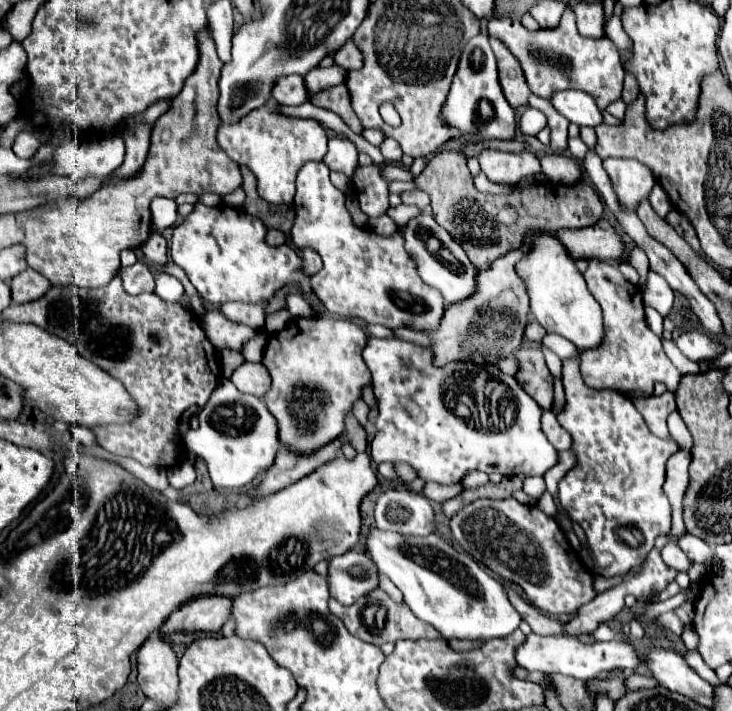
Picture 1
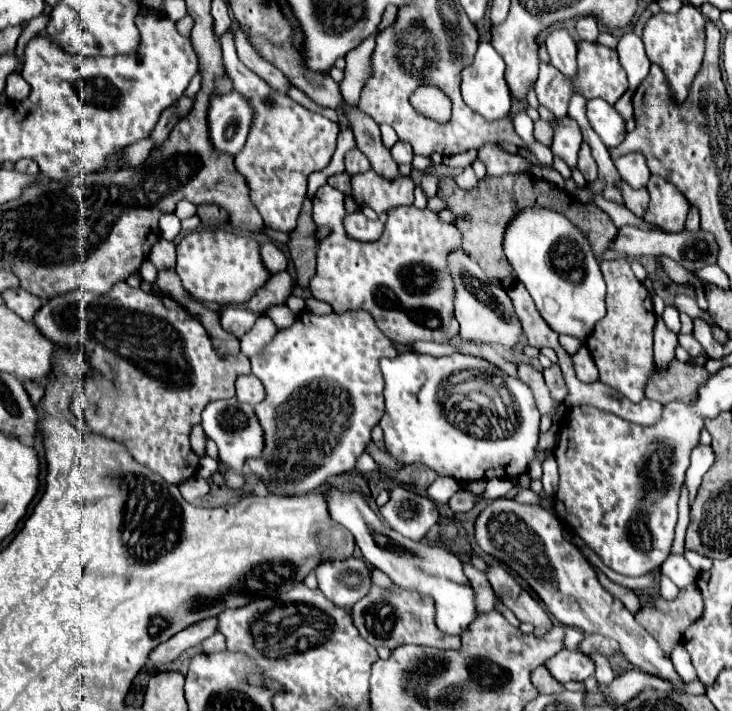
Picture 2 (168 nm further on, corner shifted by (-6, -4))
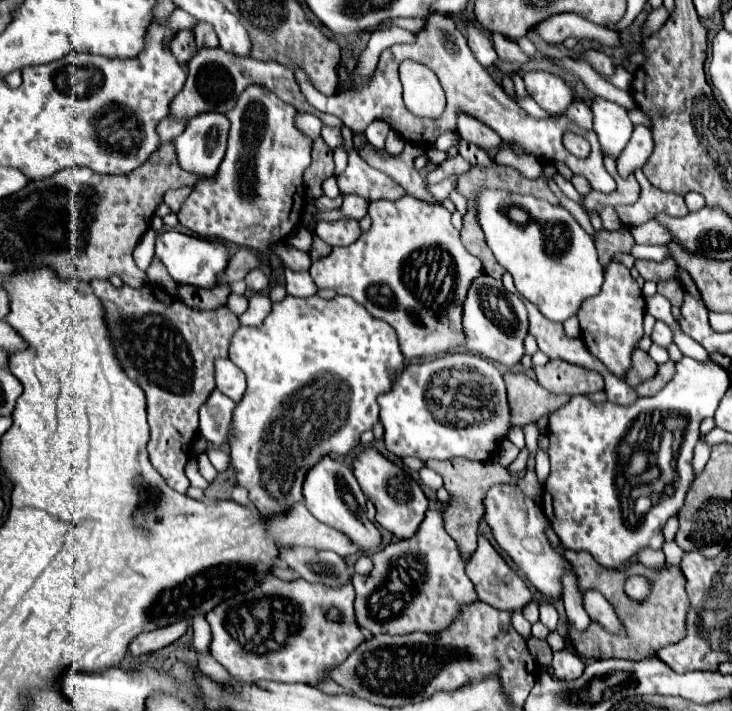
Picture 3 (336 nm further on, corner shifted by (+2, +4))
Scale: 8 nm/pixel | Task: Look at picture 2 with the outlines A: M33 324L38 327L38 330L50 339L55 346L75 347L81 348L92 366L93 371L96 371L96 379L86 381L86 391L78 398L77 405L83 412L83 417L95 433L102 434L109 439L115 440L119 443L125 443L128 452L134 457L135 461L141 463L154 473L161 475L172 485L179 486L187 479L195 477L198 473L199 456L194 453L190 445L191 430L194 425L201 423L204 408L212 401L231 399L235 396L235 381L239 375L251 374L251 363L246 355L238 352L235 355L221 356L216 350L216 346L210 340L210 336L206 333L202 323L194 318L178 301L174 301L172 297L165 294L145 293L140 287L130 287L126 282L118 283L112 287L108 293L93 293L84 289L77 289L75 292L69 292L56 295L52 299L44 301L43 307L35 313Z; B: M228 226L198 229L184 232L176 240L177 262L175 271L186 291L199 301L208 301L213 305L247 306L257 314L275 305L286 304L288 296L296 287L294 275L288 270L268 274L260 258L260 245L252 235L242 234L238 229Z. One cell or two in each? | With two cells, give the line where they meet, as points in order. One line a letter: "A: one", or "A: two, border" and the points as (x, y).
A: one
B: two, border (271, 274), (265, 283), (248, 299), (247, 305)

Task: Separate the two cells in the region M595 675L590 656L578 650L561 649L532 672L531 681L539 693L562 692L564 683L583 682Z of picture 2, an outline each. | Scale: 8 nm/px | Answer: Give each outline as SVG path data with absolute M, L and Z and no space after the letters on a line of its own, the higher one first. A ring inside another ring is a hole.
M562 648L552 658L548 658L545 667L561 684L570 681L583 682L588 677L595 675L594 662L590 656L578 650Z
M545 664L538 666L532 672L531 681L539 693L562 692L565 689L563 684L554 679L554 676L545 667Z

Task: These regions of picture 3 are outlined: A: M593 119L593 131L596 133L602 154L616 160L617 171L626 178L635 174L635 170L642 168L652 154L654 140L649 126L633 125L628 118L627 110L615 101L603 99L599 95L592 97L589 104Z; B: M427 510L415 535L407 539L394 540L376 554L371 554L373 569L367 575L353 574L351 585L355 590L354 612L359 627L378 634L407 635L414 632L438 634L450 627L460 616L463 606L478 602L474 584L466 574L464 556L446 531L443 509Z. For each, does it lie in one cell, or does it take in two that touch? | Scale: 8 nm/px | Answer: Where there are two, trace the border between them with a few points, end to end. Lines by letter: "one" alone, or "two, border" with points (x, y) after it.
A: two, border (635, 126), (632, 129), (628, 142), (616, 159)
B: one

